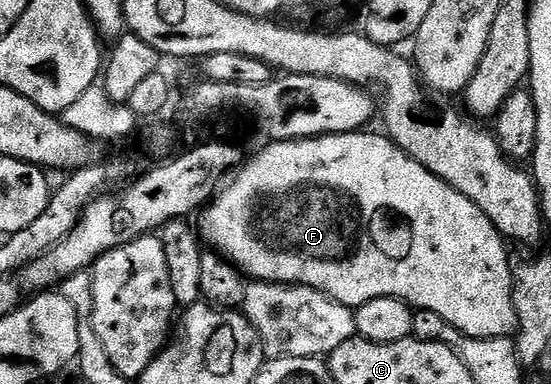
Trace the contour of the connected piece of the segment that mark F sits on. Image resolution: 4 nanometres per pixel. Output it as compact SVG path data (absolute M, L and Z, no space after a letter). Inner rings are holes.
M373 130L343 132L340 136L316 136L314 140L279 140L266 143L264 145L266 148L263 149L262 152L255 153L250 160L248 157L248 159L242 163L241 167L236 169L234 176L237 177L235 177L233 181L230 179L228 183L218 191L217 195L205 204L203 211L200 213L200 216L202 215L201 224L199 223L199 235L202 241L204 241L212 251L224 257L224 259L226 256L226 258L230 260L226 261L228 261L236 271L244 274L253 282L260 282L263 284L302 284L303 286L313 288L315 291L323 293L324 296L330 296L335 302L339 302L343 306L347 306L354 310L362 308L367 302L371 302L375 298L390 296L396 300L405 301L406 304L412 306L414 309L426 308L427 310L435 310L435 314L439 314L439 318L443 318L448 327L459 330L464 336L473 337L475 341L486 340L487 338L499 338L500 336L512 337L517 330L517 311L513 305L513 268L511 267L511 263L509 264L509 252L505 249L507 244L501 233L494 228L492 222L487 218L487 214L483 214L483 210L479 210L479 206L475 206L475 202L471 202L463 194L459 194L451 185L444 184L439 177L435 174L431 174L419 162L415 162L402 150L402 148L398 148L397 145L389 139L388 135L380 134L381 136L376 136L375 133L369 131Z

